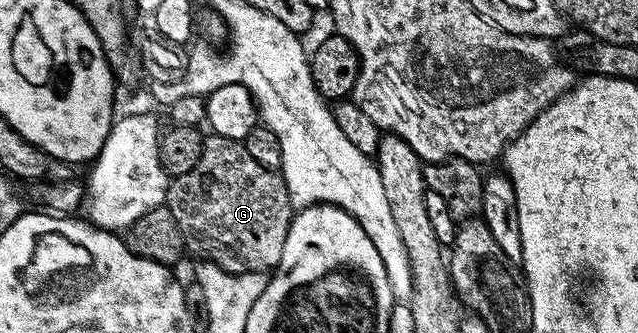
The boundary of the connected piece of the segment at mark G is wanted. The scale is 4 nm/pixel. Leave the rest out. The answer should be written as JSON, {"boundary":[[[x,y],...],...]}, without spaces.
{"boundary":[[[209,133],[204,139],[202,156],[198,160],[198,164],[194,164],[194,168],[190,168],[190,172],[175,175],[169,181],[166,205],[182,232],[187,253],[189,255],[197,254],[197,259],[210,261],[218,268],[222,268],[231,274],[264,274],[265,272],[275,271],[276,266],[282,260],[282,248],[286,248],[286,232],[290,228],[294,217],[290,194],[287,191],[282,174],[270,168],[262,168],[262,164],[258,164],[258,160],[254,160],[254,156],[250,156],[250,152],[246,152],[243,141],[213,133]]]}

